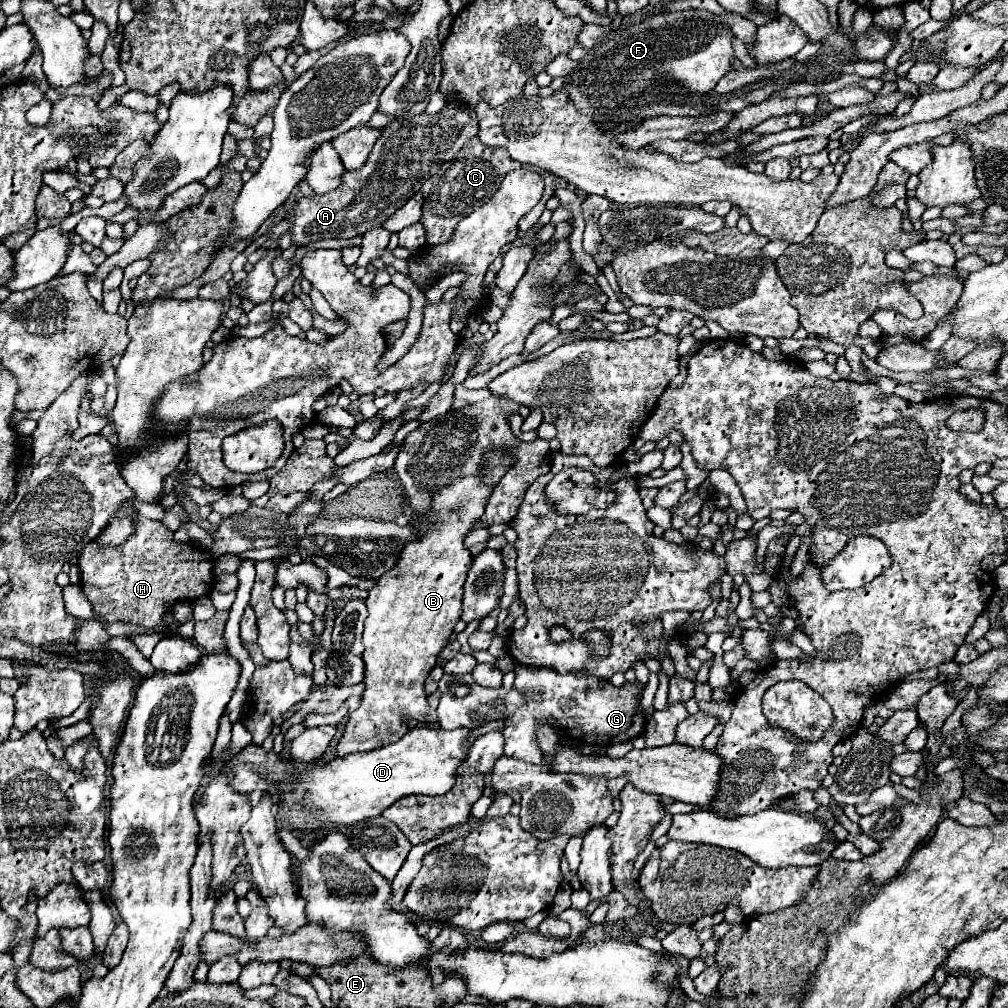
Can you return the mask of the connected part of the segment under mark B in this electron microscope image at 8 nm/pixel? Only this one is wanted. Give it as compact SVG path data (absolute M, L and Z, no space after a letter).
M502 449L488 451L484 455L486 465L486 477L480 481L478 477L464 477L442 489L434 497L434 513L422 515L422 523L426 525L426 533L416 543L410 543L402 549L402 555L394 569L386 571L374 589L370 589L370 595L366 599L368 605L368 619L364 623L364 653L362 659L366 663L364 673L364 691L360 695L360 707L350 713L350 719L344 727L344 733L336 745L336 755L344 757L348 753L358 753L366 749L378 749L382 745L392 743L400 735L406 735L410 731L408 723L404 719L416 719L420 723L426 723L426 713L430 711L426 693L424 693L424 681L430 673L430 669L436 665L440 649L446 645L456 621L462 613L462 585L466 581L466 573L472 565L472 555L462 545L466 533L470 527L480 519L484 513L488 495L492 487L500 481L500 477L510 469L512 461L504 455Z

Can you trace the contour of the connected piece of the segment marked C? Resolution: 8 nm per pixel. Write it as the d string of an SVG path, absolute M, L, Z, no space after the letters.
M472 137L456 153L456 157L452 161L444 163L440 167L440 171L434 177L430 177L428 181L424 181L424 185L422 185L424 207L422 207L420 223L426 229L428 245L440 245L440 243L450 241L462 215L468 215L468 213L472 213L474 207L486 203L490 199L490 195L498 189L504 175L516 167L524 167L524 163L514 161L506 153L506 149L486 147L484 143L480 143L478 137Z

